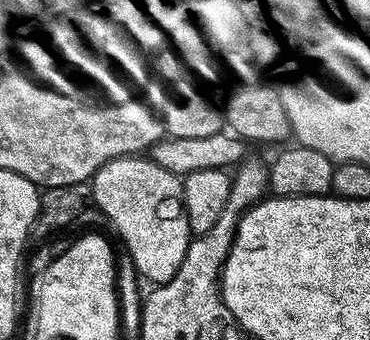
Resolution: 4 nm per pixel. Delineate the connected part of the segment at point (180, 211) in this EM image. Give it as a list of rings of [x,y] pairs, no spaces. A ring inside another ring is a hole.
[[[147,155],[123,156],[106,162],[93,174],[90,181],[90,196],[100,207],[100,212],[116,227],[118,235],[124,239],[127,255],[131,256],[137,273],[153,285],[165,284],[174,274],[178,274],[178,266],[182,266],[182,258],[186,258],[186,250],[190,233],[188,219],[184,209],[184,185],[181,177],[170,174],[170,170],[162,170]]]

